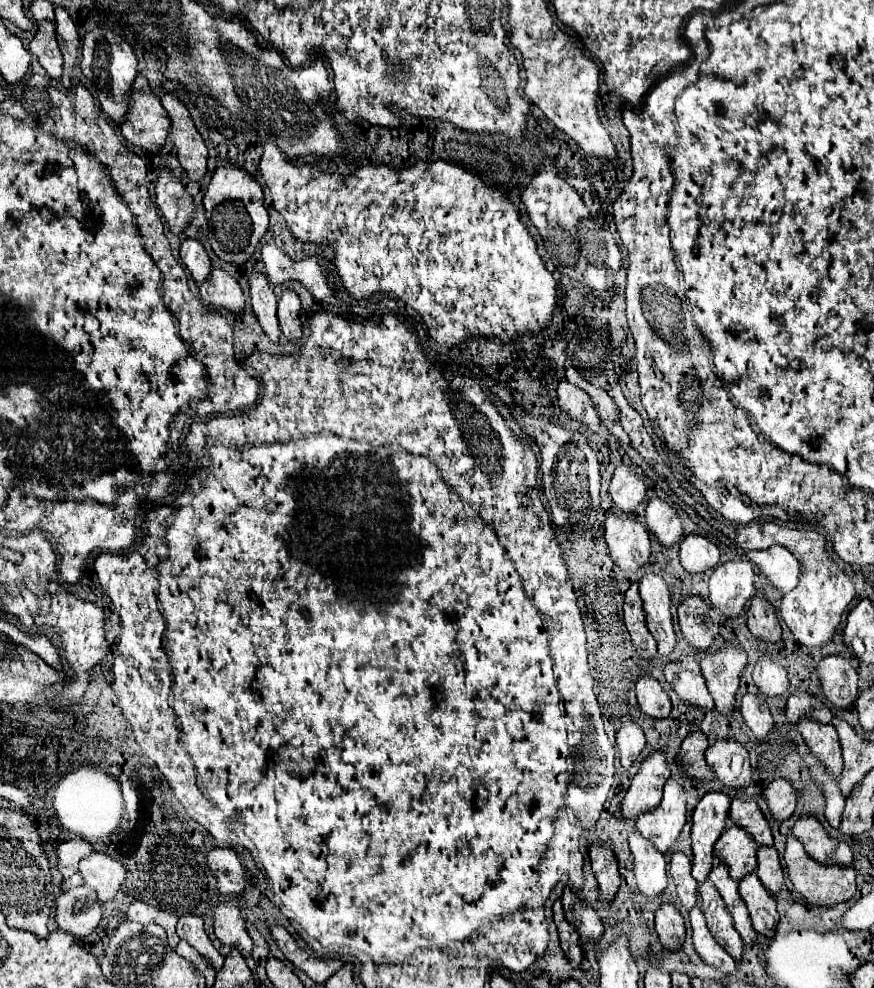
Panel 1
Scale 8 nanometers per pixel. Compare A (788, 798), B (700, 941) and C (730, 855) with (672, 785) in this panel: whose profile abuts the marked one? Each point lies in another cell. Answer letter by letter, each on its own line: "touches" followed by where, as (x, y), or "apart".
A: apart
B: apart
C: apart

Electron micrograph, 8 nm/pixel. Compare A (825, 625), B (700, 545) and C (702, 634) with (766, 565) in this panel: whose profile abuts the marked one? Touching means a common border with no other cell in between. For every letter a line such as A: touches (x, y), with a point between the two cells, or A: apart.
A: touches (791, 553)
B: apart
C: apart

